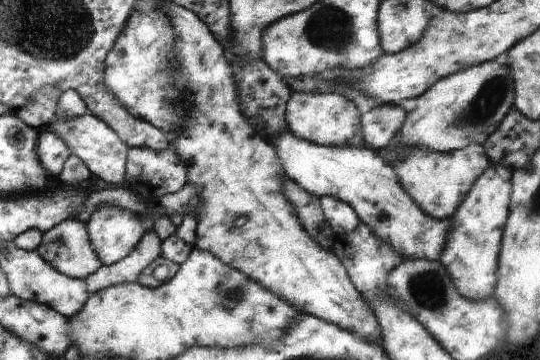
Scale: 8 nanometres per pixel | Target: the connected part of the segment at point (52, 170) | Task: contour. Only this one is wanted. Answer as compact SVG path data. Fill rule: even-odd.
M45 132L37 141L37 155L45 173L49 176L60 176L65 161L72 156L72 153L63 139L57 137L55 133Z

